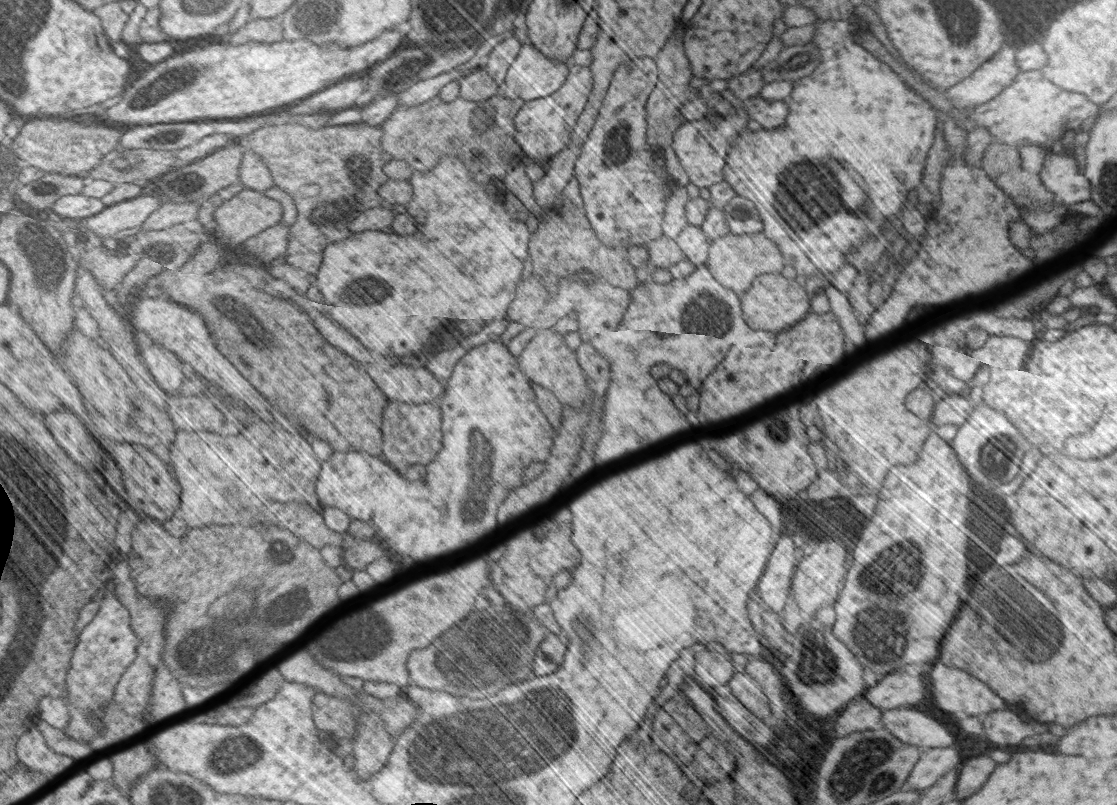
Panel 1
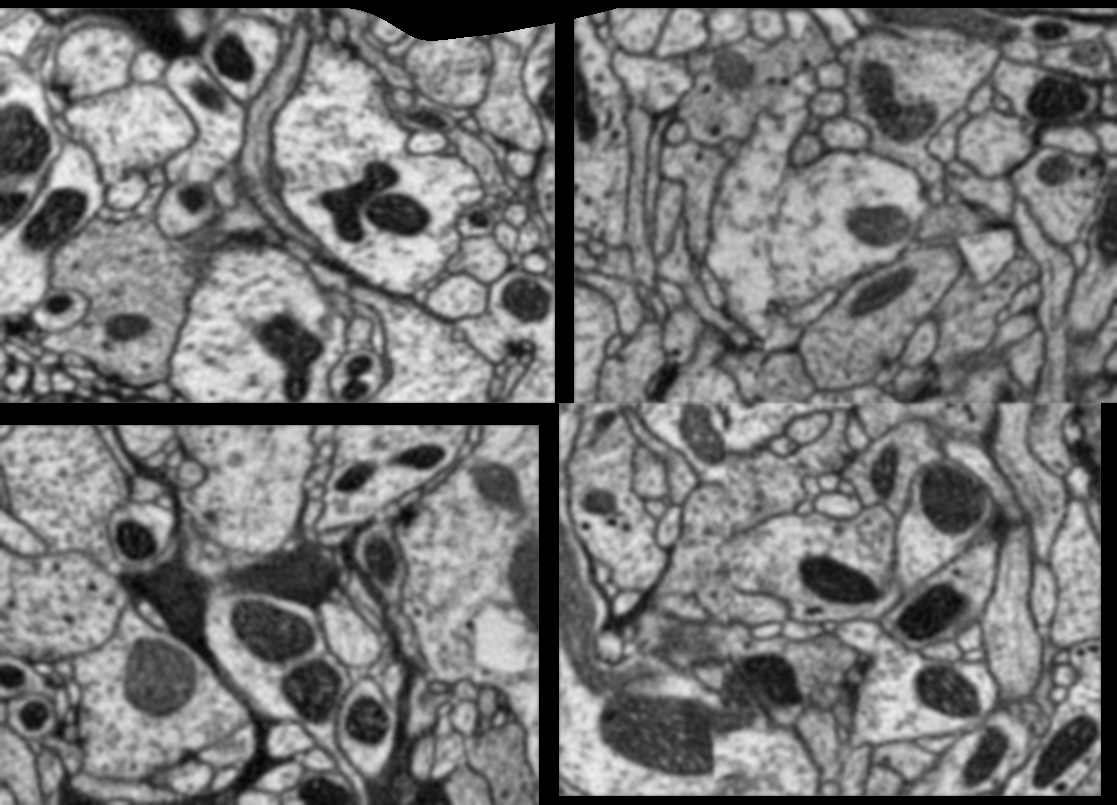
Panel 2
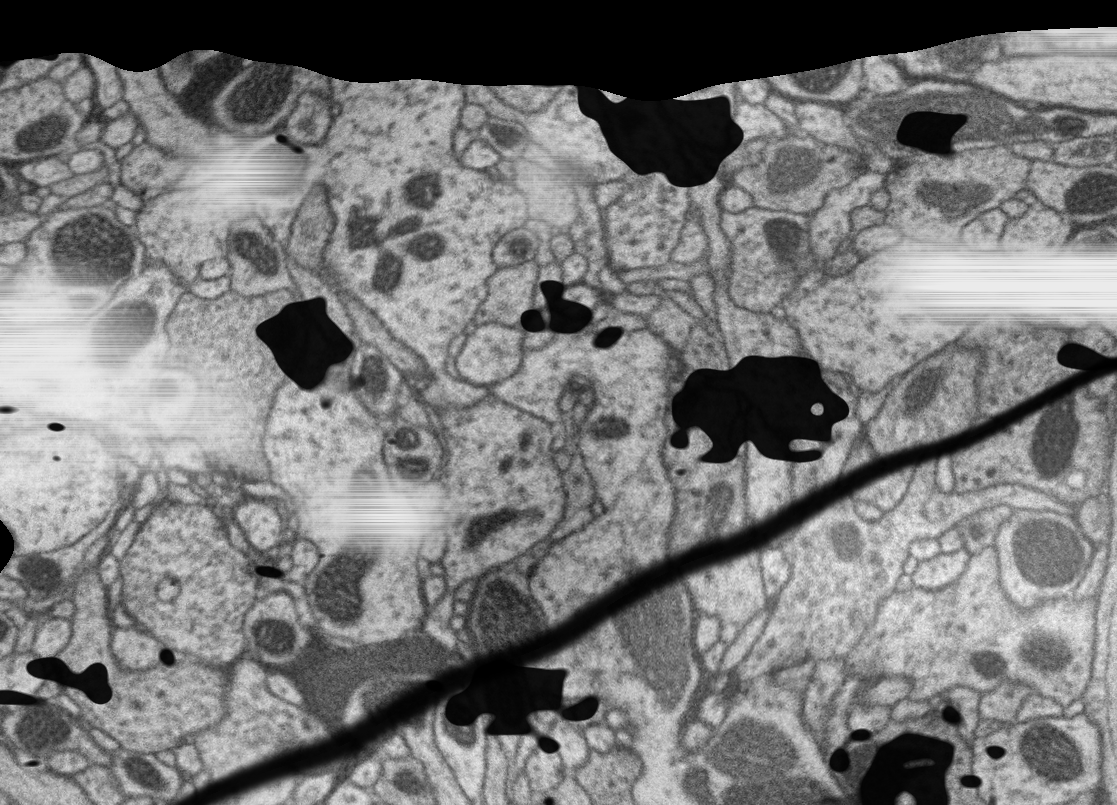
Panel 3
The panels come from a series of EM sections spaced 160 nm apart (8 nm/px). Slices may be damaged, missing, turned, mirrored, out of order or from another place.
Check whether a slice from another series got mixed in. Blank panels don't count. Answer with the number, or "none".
none

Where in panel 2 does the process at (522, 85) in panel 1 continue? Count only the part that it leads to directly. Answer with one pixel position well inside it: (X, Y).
(683, 32)

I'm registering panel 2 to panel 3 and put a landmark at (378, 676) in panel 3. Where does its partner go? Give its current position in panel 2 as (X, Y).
(256, 607)

